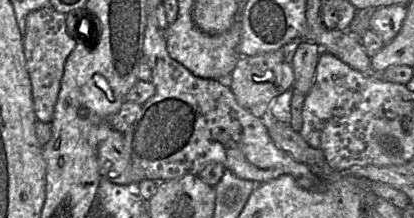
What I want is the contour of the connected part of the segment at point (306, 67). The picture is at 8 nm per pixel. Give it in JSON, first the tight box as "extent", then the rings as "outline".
{"extent":[291,40,321,95],"outline":[[[303,40],[291,62],[294,72],[293,90],[306,95],[313,84],[321,48],[313,41]]]}

